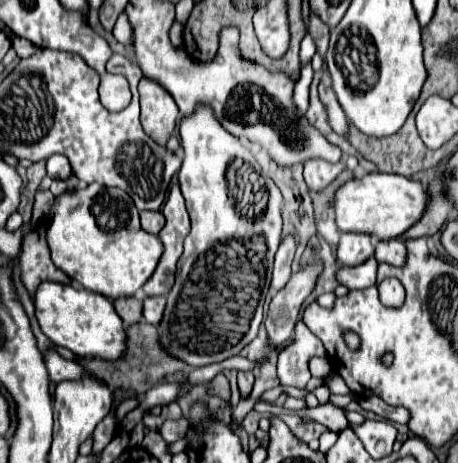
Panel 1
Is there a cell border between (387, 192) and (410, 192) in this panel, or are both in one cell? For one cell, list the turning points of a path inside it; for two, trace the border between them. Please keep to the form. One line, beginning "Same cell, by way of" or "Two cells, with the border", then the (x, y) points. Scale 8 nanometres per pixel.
Same cell, by way of (411, 191)

